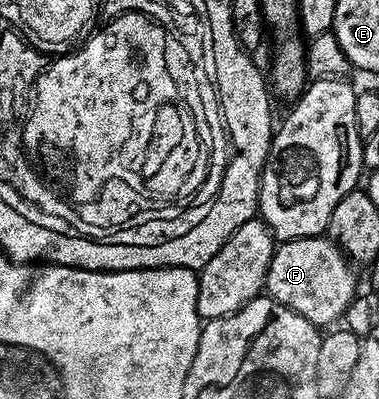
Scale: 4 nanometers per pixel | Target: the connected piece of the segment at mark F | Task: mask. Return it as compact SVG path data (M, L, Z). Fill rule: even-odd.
M325 235L284 240L275 247L272 254L264 292L270 299L280 302L291 308L296 314L300 314L309 324L323 326L322 324L330 324L333 320L341 321L345 317L350 303L356 299L354 287L357 286L358 280L354 277L354 272L350 267L352 264L346 253L338 247L335 241Z

